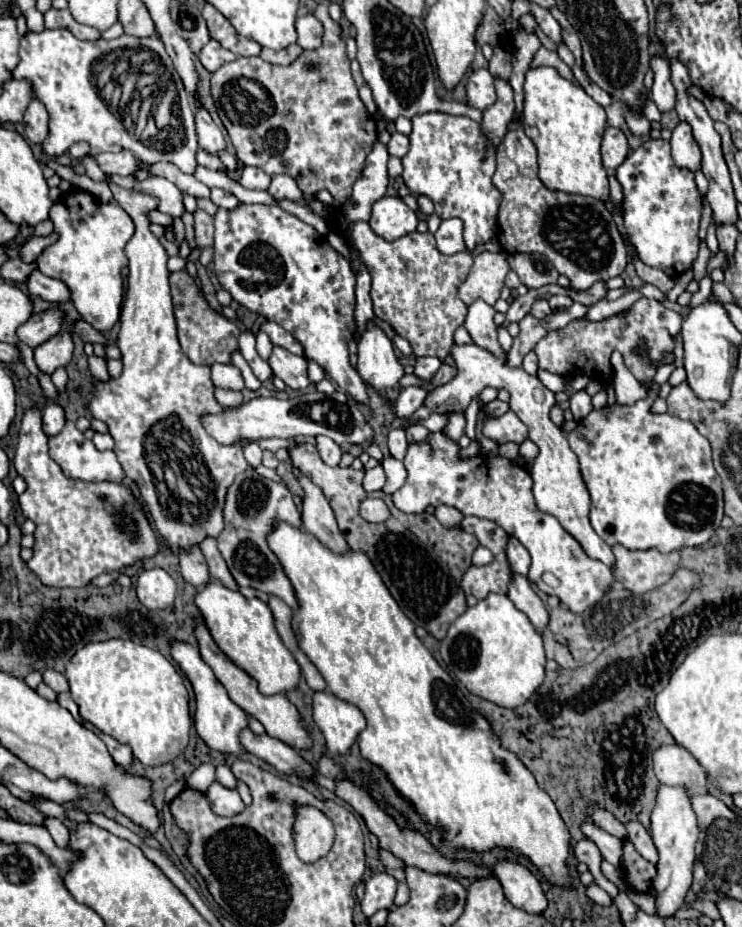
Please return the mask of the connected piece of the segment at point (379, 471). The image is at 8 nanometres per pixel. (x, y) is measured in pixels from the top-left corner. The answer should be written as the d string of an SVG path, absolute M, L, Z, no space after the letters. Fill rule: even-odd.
M378 465L378 467L370 469L370 471L366 471L362 487L370 493L370 491L378 491L378 489L382 489L384 483L386 483L386 475L384 475L384 469Z

